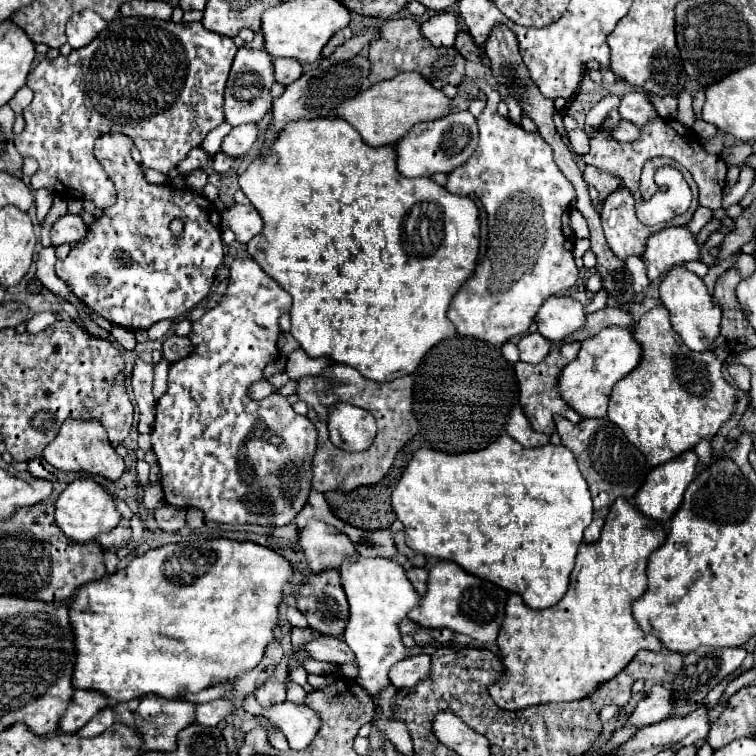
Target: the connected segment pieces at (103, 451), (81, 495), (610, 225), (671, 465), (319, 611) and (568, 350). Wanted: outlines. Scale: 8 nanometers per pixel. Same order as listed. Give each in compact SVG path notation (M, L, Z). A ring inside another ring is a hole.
M66 419L56 435L54 441L48 443L42 457L56 467L58 471L86 471L92 475L102 475L104 479L116 481L124 473L124 459L116 455L114 447L110 445L104 427L96 421L78 421L78 419Z
M80 477L68 483L60 499L56 501L56 523L60 529L74 541L92 541L98 533L102 531L112 531L120 523L122 515L116 509L116 503L112 495L94 479L90 477Z
M626 187L614 191L602 205L602 225L608 247L618 259L640 255L644 239L660 231L660 227L648 227L636 219L634 197Z
M686 451L684 455L678 455L676 459L670 459L668 463L664 465L658 465L654 467L650 473L648 473L648 479L644 483L644 487L640 487L640 491L634 495L634 505L636 509L646 515L648 519L654 519L658 523L668 523L670 517L676 513L676 509L680 507L682 503L682 495L688 487L688 483L694 479L696 475L696 463L698 463L698 457L694 451Z
M324 569L310 575L292 591L292 595L310 627L324 635L342 635L344 623L348 621L348 601L340 587L340 573L336 569Z
M572 341L572 343L564 343L562 347L552 347L548 357L538 365L526 365L522 361L516 363L516 379L518 379L518 385L520 385L520 403L524 405L524 413L526 413L526 417L528 417L528 421L530 421L534 431L552 435L552 431L554 431L554 419L552 417L554 415L562 415L572 423L580 423L582 421L582 417L562 401L562 397L560 397L560 393L556 389L556 381L558 381L560 371L570 361L576 359L578 351L580 351L580 343Z

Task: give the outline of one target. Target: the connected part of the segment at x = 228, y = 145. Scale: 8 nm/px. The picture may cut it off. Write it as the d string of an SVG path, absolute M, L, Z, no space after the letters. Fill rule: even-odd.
M248 123L248 125L232 127L232 131L222 141L222 153L226 153L232 159L244 157L246 153L250 153L256 139L258 139L258 127L256 125Z

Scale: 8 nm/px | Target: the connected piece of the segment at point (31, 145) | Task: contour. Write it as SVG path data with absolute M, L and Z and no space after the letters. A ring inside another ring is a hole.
M114 17L106 29L86 47L80 47L80 49L72 49L72 53L68 57L64 55L58 55L56 59L44 59L40 61L30 73L28 73L28 87L34 91L34 99L32 103L24 109L24 119L26 119L26 127L24 131L18 135L18 153L24 155L24 157L34 157L38 161L38 171L32 175L30 179L30 185L34 189L50 189L54 191L58 197L62 199L90 199L98 209L104 209L104 207L110 207L114 205L114 201L117 199L116 189L114 189L114 183L110 181L110 177L106 175L106 171L102 169L102 165L98 163L98 159L94 157L94 141L100 137L100 135L106 135L106 133L122 133L122 135L128 135L134 145L140 149L140 155L142 155L142 169L156 169L156 171L172 171L176 169L176 165L188 155L190 149L198 147L204 137L214 129L218 127L222 121L224 121L224 87L226 87L226 79L228 79L228 73L230 73L230 67L232 67L232 59L236 55L238 47L234 45L234 41L226 35L216 35L216 33L210 33L208 29L202 27L202 23L174 23L174 21L162 21L162 19L140 19L140 17Z

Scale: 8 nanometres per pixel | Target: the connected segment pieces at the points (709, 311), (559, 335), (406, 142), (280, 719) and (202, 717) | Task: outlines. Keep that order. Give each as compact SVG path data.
M674 267L670 269L662 281L660 281L660 301L670 311L670 321L676 333L684 339L688 349L696 351L708 351L708 345L714 343L714 339L720 333L720 307L712 303L712 297L708 295L706 285L700 277L690 273L686 267Z
M548 297L536 313L536 329L552 343L562 341L566 335L582 329L586 315L580 301L572 297Z
M456 111L444 119L416 123L396 145L396 169L406 177L430 177L434 173L448 173L460 167L472 155L478 143L476 117L470 111Z
M248 695L242 701L242 709L256 717L264 717L272 721L276 727L280 727L282 733L288 737L290 749L294 751L308 747L308 743L316 735L316 727L320 727L320 721L316 719L316 711L312 711L306 705L296 705L290 701L262 707L254 695Z
M216 699L216 701L210 701L210 703L196 703L194 723L204 725L204 727L214 727L226 715L230 715L232 709L234 709L234 705L228 699Z

